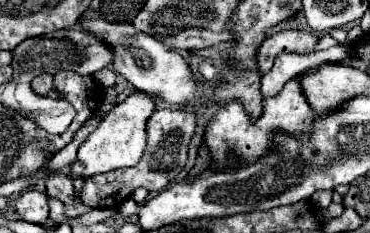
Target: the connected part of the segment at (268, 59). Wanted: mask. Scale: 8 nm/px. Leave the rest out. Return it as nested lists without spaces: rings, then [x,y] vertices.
[[[285,29],[279,31],[271,37],[267,37],[257,53],[257,61],[259,61],[259,73],[265,75],[271,67],[273,61],[279,53],[311,53],[315,51],[319,37],[315,33],[309,31],[293,31],[293,29]]]

